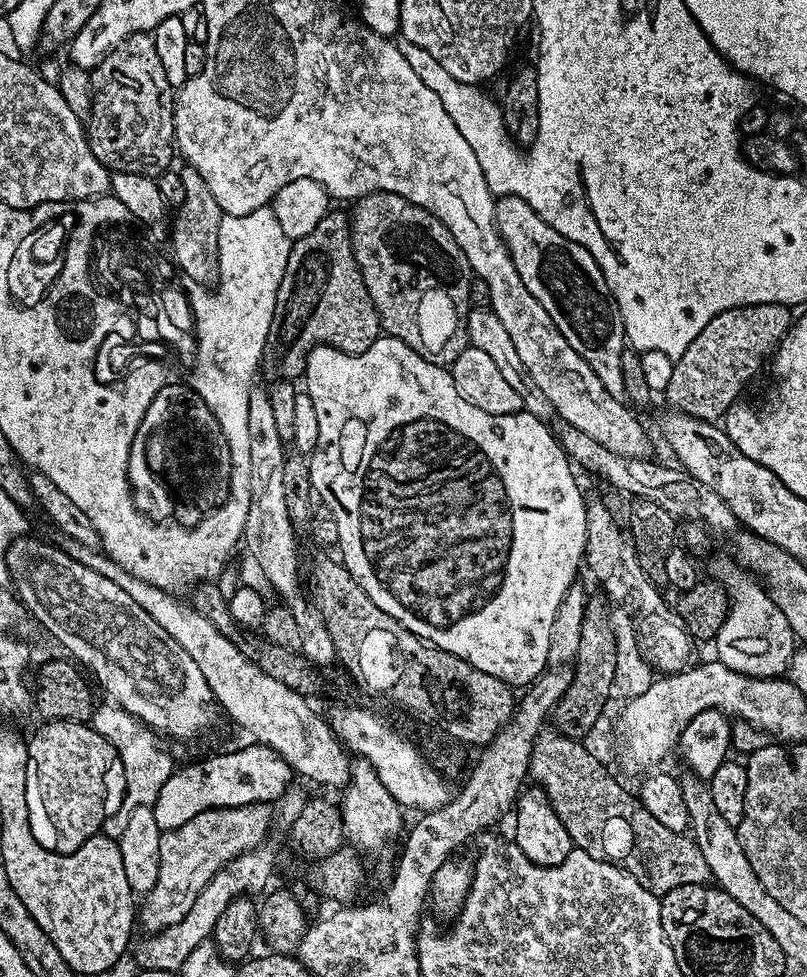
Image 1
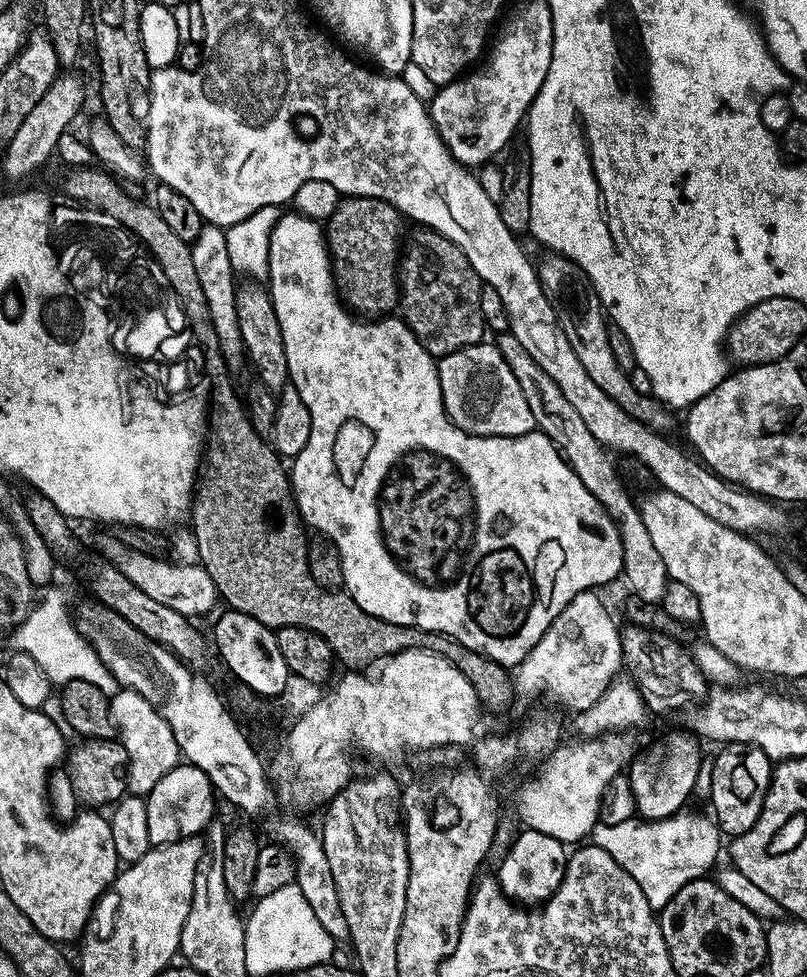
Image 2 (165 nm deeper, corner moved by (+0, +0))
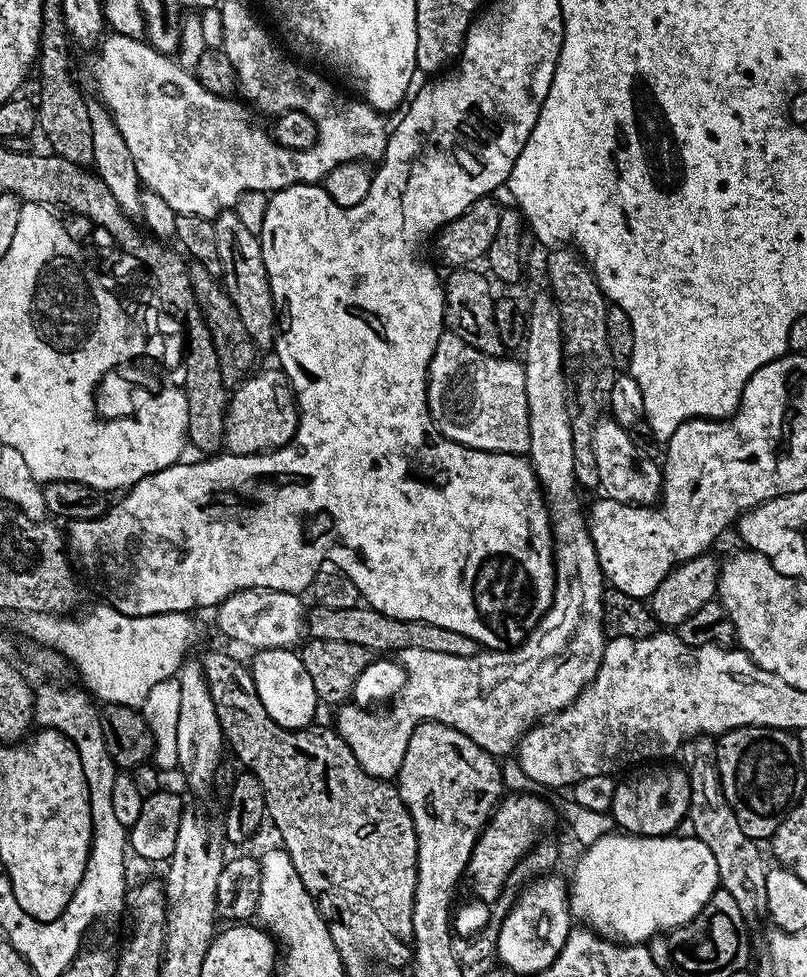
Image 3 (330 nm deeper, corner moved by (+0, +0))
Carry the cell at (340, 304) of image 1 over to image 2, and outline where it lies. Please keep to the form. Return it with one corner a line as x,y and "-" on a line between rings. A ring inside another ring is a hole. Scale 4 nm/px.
344,196
326,222
336,291
357,317
383,318
397,307
398,253
405,235
404,224
405,217
393,204
369,196

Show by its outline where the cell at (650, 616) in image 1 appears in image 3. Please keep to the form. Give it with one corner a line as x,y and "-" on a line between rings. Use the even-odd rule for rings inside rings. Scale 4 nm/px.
701,734
685,739
678,753
679,763
689,778
690,802
687,823
692,823
691,835
697,836
706,846
710,846
710,854
714,854
714,862
718,862
718,878
720,888
730,893
734,902
738,902
738,910
742,910
745,921
755,926
768,914
766,902
766,874
769,865
764,864
764,856
760,853
761,845
742,831
738,826
738,818
734,818
734,810
730,802
726,802
726,794
720,785
718,762
716,761
717,741
711,735

